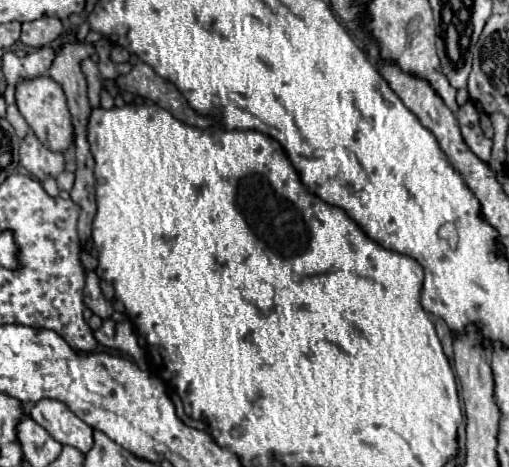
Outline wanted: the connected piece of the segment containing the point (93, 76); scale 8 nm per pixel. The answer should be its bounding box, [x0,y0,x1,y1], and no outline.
[82,58,101,108]

